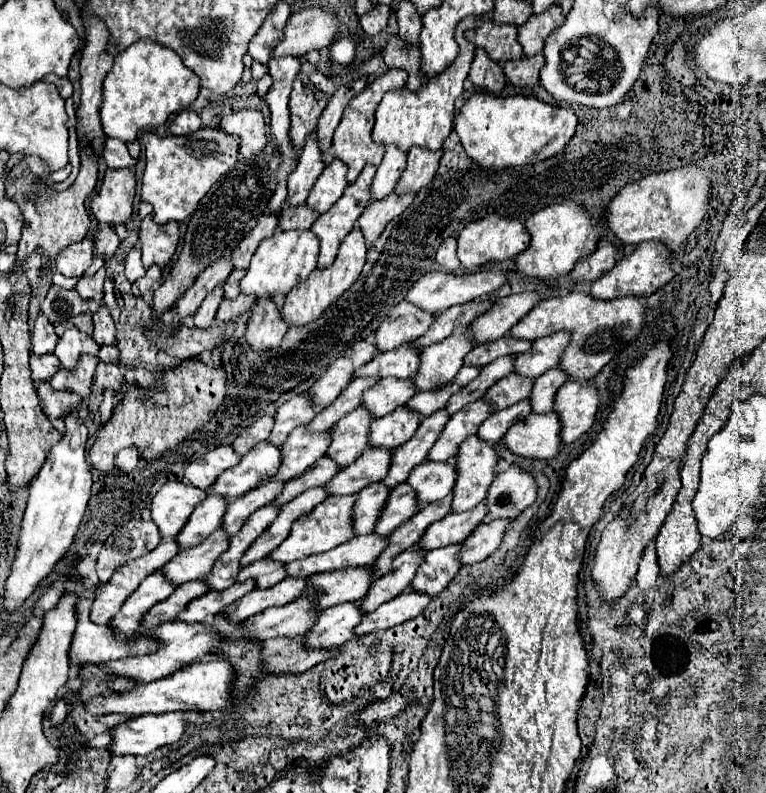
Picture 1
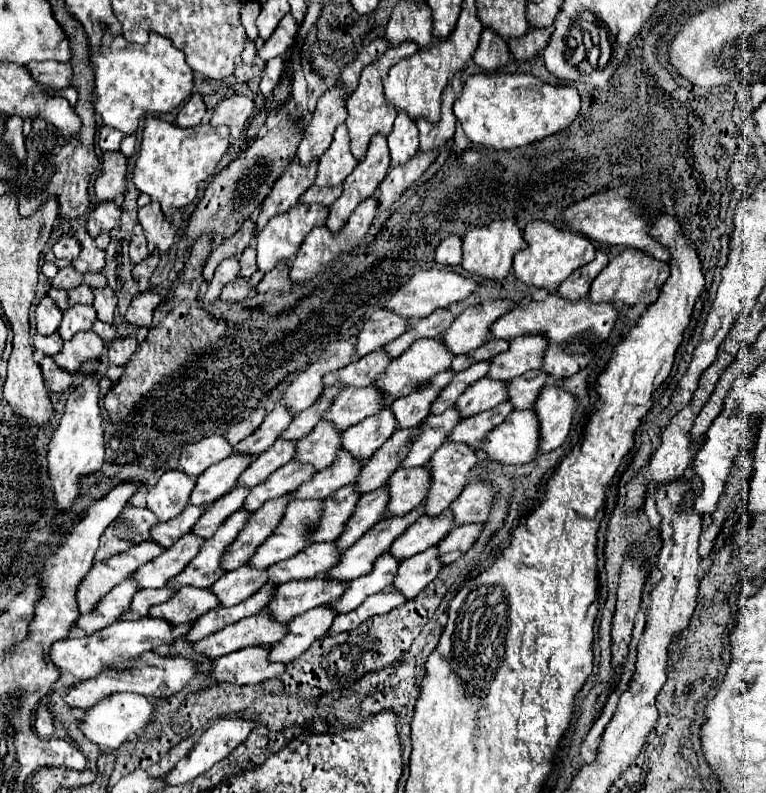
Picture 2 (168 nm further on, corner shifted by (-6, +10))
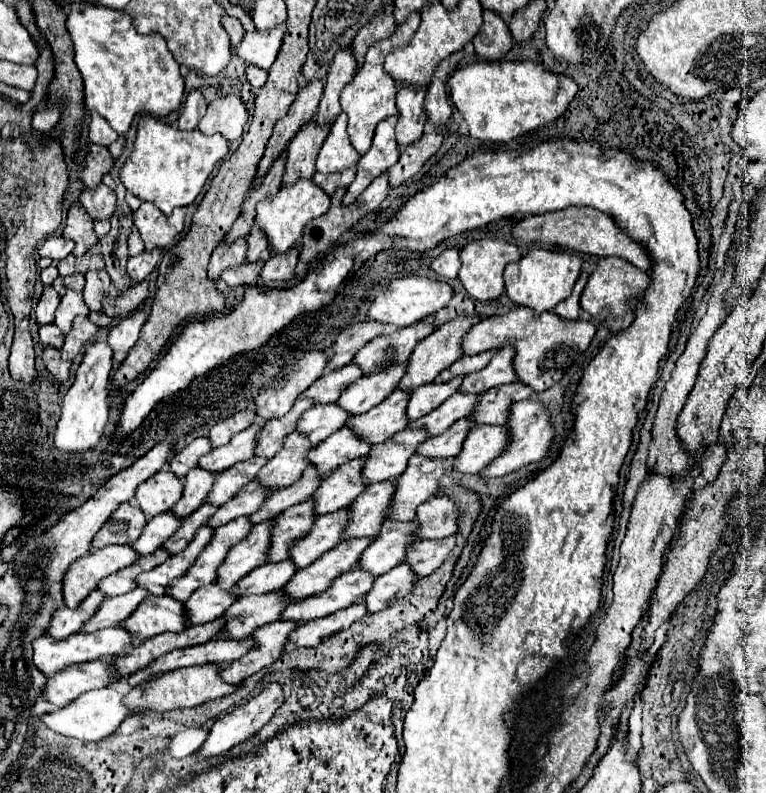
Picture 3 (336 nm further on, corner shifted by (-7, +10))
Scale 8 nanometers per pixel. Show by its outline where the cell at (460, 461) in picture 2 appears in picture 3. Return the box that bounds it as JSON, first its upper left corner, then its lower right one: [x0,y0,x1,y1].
[387,455,445,521]

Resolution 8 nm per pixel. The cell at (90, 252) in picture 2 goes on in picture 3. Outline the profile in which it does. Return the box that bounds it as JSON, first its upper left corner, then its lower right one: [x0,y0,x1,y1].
[63,203,99,255]

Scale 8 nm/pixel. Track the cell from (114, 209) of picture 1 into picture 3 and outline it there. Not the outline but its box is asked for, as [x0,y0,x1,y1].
[81,145,113,189]

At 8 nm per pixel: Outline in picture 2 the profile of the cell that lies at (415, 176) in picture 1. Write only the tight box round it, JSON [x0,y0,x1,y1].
[416,85,456,153]

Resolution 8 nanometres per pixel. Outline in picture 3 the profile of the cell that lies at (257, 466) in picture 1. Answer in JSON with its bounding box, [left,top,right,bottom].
[169,469,215,517]

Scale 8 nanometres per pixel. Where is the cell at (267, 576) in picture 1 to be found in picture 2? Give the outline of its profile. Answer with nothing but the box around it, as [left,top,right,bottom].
[210,565,268,607]

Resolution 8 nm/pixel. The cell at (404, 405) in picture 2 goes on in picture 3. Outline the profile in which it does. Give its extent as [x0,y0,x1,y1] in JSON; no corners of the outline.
[345,391,409,443]

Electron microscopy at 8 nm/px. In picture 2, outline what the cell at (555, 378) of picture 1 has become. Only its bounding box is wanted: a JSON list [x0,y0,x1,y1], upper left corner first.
[508,371,548,409]

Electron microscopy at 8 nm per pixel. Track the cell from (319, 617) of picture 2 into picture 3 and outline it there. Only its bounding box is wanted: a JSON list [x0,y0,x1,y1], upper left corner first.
[221,621,297,685]

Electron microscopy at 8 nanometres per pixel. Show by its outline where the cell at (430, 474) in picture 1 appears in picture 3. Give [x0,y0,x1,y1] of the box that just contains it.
[345,481,393,537]

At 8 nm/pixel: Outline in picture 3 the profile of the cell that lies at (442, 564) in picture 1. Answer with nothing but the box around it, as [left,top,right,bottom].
[363,563,415,613]

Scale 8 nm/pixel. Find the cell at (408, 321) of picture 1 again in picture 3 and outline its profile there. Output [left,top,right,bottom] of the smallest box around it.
[327,321,385,369]

